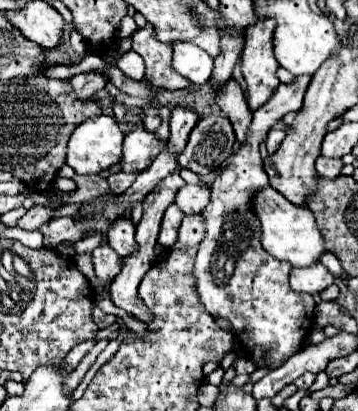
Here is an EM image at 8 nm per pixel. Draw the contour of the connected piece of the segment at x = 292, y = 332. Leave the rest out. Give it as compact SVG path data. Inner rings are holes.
M296 77L292 85L280 85L276 93L254 111L246 145L228 159L226 167L212 183L212 199L202 211L206 235L200 241L194 263L200 303L214 319L226 319L232 325L232 335L242 343L256 369L280 367L290 355L296 355L302 349L302 343L314 329L316 303L312 295L290 289L288 275L292 267L284 261L276 261L264 251L260 243L260 219L252 209L256 191L270 185L258 145L266 139L266 133L280 121L280 117L302 107L308 83L310 77Z

